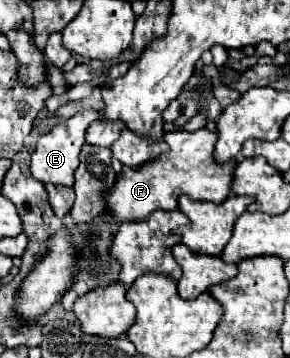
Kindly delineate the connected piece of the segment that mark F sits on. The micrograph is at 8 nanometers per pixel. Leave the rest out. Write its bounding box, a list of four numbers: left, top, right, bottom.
[108,129,238,225]

